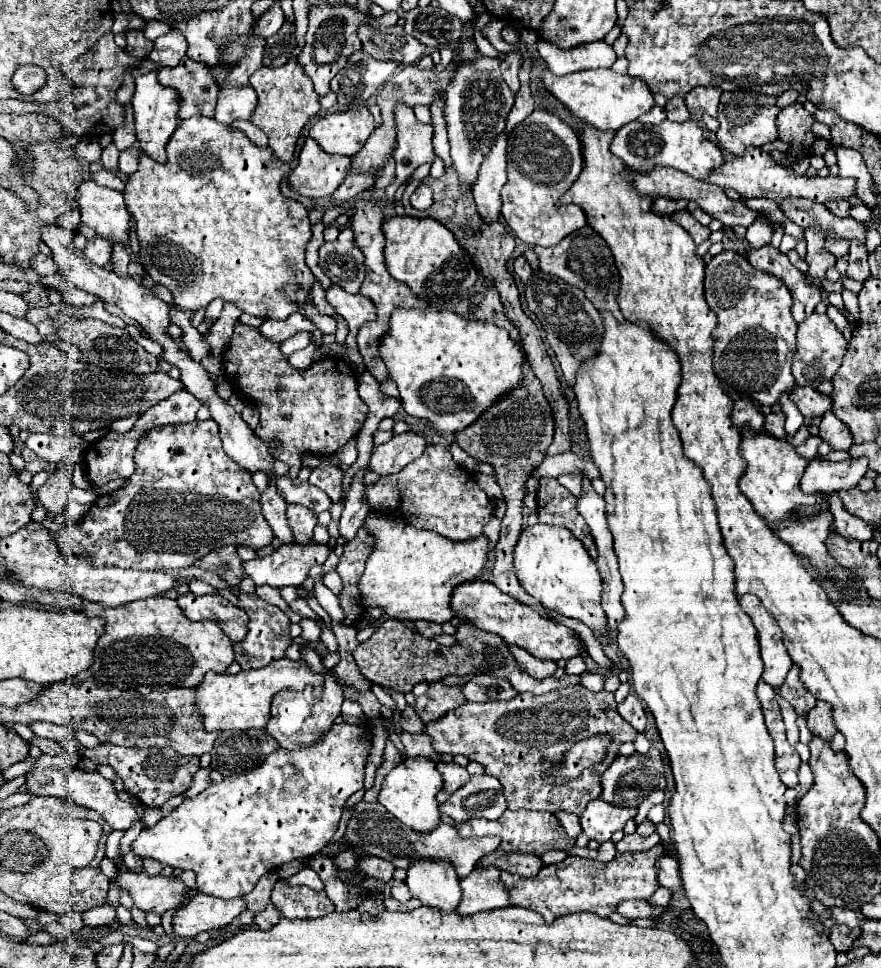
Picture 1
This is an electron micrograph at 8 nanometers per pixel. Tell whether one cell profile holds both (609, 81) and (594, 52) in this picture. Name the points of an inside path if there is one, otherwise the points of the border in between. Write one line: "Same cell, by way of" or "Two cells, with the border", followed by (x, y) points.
Two cells, with the border (547, 68), (554, 75), (559, 76), (569, 75), (570, 73), (575, 73), (578, 71), (611, 68)

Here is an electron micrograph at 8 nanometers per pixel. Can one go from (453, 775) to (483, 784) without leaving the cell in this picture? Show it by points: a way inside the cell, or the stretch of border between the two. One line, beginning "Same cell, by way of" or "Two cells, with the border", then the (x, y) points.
Two cells, with the border (439, 804), (444, 804), (456, 789), (462, 787), (471, 779), (471, 776)

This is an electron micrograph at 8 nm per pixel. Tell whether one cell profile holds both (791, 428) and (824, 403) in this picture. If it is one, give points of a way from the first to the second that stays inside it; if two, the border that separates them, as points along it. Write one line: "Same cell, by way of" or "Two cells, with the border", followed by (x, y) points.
Two cells, with the border (789, 392), (790, 399), (794, 402), (794, 405), (798, 408), (798, 411), (800, 411), (802, 417), (804, 417), (804, 419), (807, 422)

